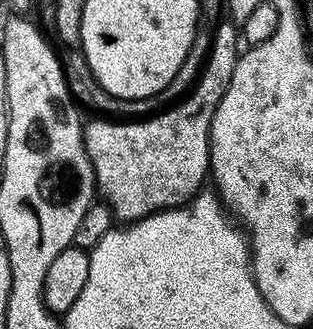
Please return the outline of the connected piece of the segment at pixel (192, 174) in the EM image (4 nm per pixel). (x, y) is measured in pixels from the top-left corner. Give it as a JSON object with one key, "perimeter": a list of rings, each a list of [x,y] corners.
{"perimeter":[[[227,21],[217,29],[216,35],[211,36],[208,54],[204,60],[204,66],[196,80],[194,86],[177,102],[175,105],[169,106],[167,109],[161,110],[159,113],[153,114],[151,117],[141,118],[139,121],[118,121],[122,123],[107,123],[107,118],[96,117],[93,123],[85,122],[84,129],[84,144],[86,145],[86,153],[90,157],[90,165],[94,169],[94,177],[96,178],[96,189],[99,198],[108,204],[112,210],[113,216],[120,221],[135,221],[144,219],[148,215],[152,215],[156,211],[169,211],[172,207],[182,207],[188,204],[196,195],[201,194],[204,183],[204,178],[207,180],[210,175],[208,166],[208,134],[210,133],[210,125],[214,113],[218,109],[218,101],[222,101],[222,93],[226,93],[226,89],[230,85],[230,77],[234,77],[234,65],[238,58],[238,50],[236,51],[236,37],[238,41],[238,27],[235,22]]]}

